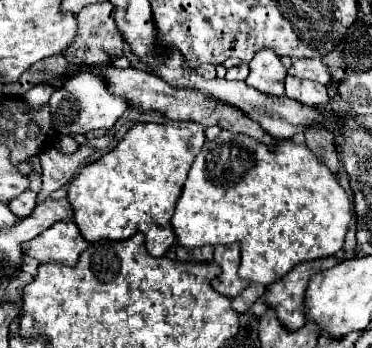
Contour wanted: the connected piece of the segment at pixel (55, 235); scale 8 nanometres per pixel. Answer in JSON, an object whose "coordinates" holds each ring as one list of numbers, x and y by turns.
{"coordinates":[[58,222,42,232,38,238,24,242,24,254,40,260,40,262,62,262,66,266,74,266,82,250,88,248,88,242,82,238,78,226,74,222]]}

